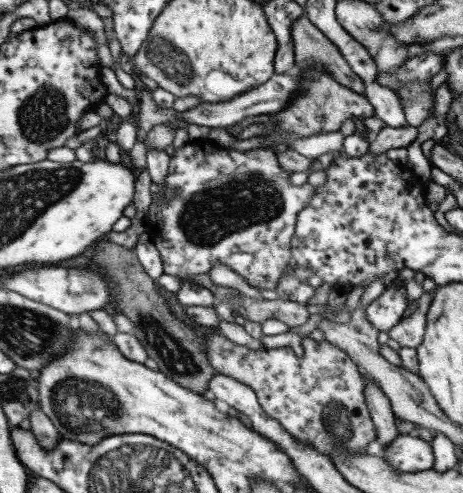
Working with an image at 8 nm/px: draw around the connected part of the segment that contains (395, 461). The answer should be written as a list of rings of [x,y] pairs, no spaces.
[[[398,435],[388,448],[383,458],[392,468],[404,472],[420,472],[434,468],[434,451],[426,440],[412,435]]]

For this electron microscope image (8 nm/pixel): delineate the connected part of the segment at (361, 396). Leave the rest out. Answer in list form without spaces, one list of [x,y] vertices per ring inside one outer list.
[[[211,328],[210,335],[204,339],[204,347],[206,348],[206,354],[208,354],[208,360],[212,364],[212,368],[216,373],[228,375],[236,379],[238,382],[250,386],[252,391],[256,394],[258,402],[260,403],[260,406],[262,406],[262,410],[264,410],[264,412],[268,414],[270,418],[274,418],[274,420],[280,422],[282,428],[284,428],[288,434],[292,434],[292,436],[294,436],[294,438],[298,438],[300,442],[304,442],[304,444],[312,446],[312,448],[320,452],[320,454],[324,454],[331,458],[344,458],[344,453],[358,454],[358,452],[362,452],[362,454],[364,454],[364,452],[368,452],[366,448],[368,448],[368,444],[370,444],[372,440],[377,438],[377,432],[375,431],[375,426],[372,422],[365,398],[364,386],[366,386],[366,383],[364,383],[364,373],[350,358],[350,356],[346,354],[344,349],[326,340],[318,342],[312,339],[312,337],[304,336],[298,348],[284,346],[275,349],[267,349],[262,347],[254,350],[252,348],[232,343],[232,340],[226,338],[226,336],[222,335],[222,333],[217,334],[216,329],[217,328]]]

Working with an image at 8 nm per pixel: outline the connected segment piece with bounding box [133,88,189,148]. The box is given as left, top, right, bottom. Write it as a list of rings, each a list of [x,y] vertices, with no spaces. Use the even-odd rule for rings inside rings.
[[[140,88],[139,116],[141,130],[137,130],[137,140],[133,148],[146,148],[144,140],[148,133],[155,125],[164,123],[173,123],[180,129],[187,129],[189,124],[182,117],[182,114],[172,108],[164,109],[157,106],[152,91],[146,88]]]

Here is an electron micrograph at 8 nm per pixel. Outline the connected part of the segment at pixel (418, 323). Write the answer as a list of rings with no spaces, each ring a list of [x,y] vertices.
[[[436,284],[436,288],[432,292],[423,292],[419,298],[417,309],[408,316],[403,316],[398,323],[396,323],[389,330],[389,337],[399,342],[400,346],[406,348],[416,348],[424,338],[426,316],[430,304],[434,298],[434,292],[440,286]]]

